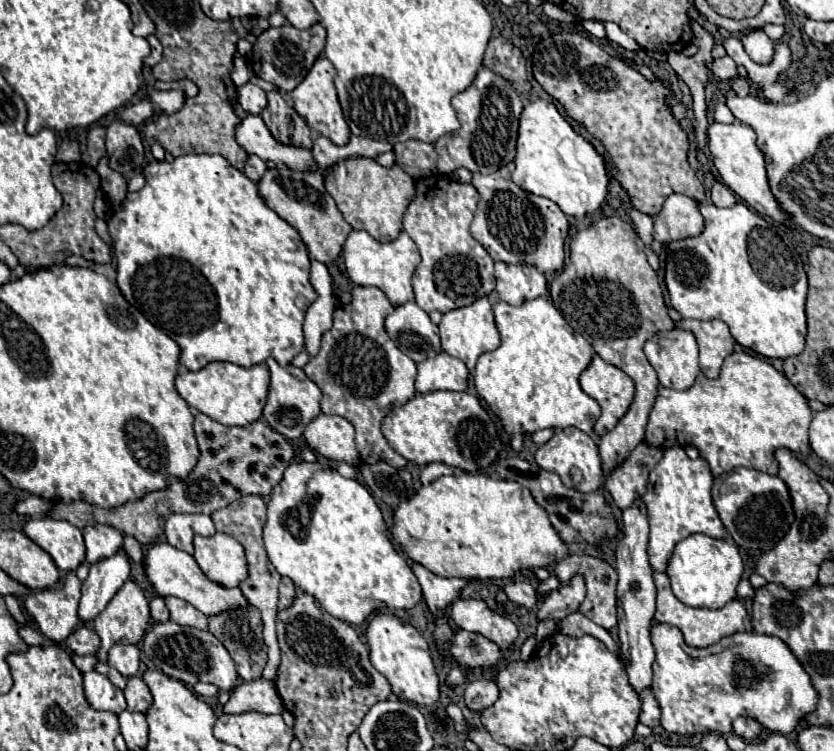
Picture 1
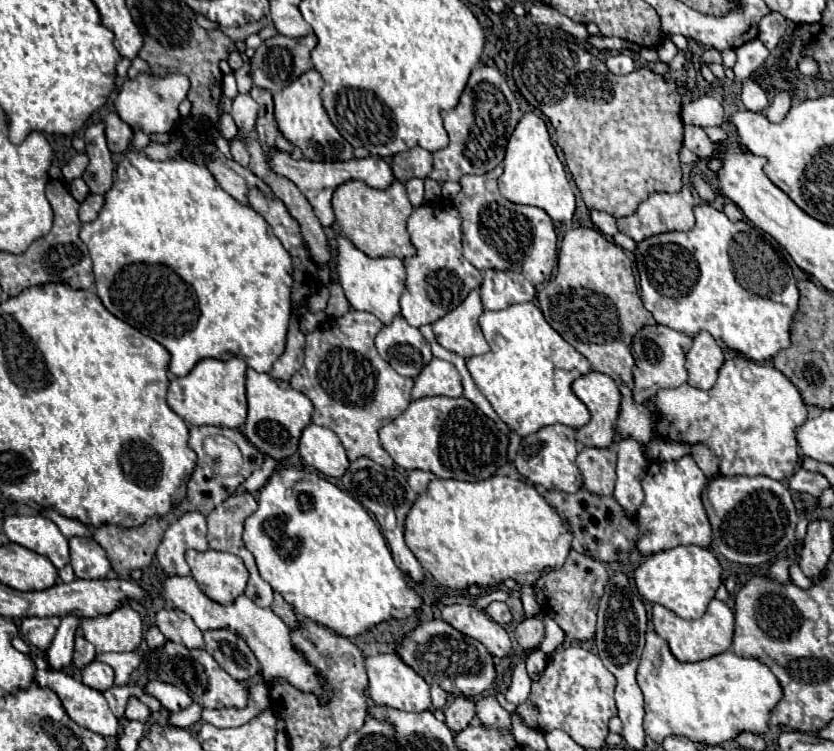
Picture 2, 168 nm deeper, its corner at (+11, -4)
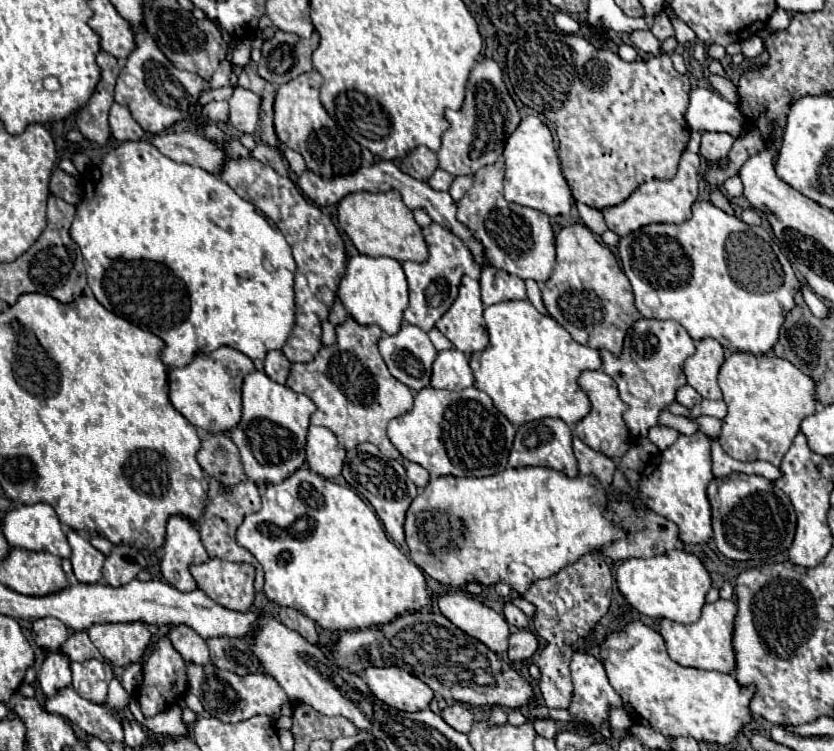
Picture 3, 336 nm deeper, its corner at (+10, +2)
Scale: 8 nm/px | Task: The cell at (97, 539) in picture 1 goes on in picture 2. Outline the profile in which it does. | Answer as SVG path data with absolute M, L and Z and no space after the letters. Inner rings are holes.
M72 537L70 557L70 565L80 579L102 579L110 571L106 551L92 537Z

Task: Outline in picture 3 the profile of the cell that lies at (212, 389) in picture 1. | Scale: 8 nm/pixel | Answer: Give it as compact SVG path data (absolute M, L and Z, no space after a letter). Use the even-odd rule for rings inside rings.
M219 347L217 351L201 353L189 365L169 371L169 399L195 427L211 433L231 431L241 421L241 385L251 371L255 371L253 361L237 349Z

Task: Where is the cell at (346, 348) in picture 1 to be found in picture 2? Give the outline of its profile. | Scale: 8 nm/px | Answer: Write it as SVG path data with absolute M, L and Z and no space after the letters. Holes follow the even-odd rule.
M356 309L336 319L330 317L320 329L306 335L306 359L302 369L290 379L290 385L312 401L312 421L332 429L340 437L350 463L368 457L382 467L392 467L392 457L378 441L378 429L408 407L414 381L392 371L390 363L380 359L374 345L380 327L382 321L376 315Z

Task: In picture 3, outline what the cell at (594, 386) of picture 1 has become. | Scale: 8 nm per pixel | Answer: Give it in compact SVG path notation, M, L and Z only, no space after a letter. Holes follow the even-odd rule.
M597 369L597 371L583 371L579 375L579 387L587 393L589 401L591 401L591 411L587 417L583 417L575 431L577 431L577 437L587 443L593 451L599 451L611 459L619 459L623 457L629 447L635 443L635 437L629 433L625 421L623 421L623 413L627 409L627 405L619 399L619 391L617 391L617 385L615 381L603 371L603 369Z

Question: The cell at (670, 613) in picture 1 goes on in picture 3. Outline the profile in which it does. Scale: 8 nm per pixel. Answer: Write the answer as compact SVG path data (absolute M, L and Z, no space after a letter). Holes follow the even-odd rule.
M719 599L719 601L707 603L703 607L701 619L697 623L681 625L681 623L663 619L659 633L665 639L669 657L683 667L695 667L695 669L707 669L707 671L735 675L735 649L733 649L735 615L737 615L737 605L733 601Z

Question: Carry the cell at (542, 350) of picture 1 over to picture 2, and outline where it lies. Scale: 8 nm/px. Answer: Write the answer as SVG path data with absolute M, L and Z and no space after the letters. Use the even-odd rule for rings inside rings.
M518 303L502 311L484 311L480 327L490 351L470 357L466 367L480 393L514 433L526 437L540 431L540 427L556 423L580 429L590 421L586 405L570 389L574 379L590 371L590 363L546 323L534 303Z

